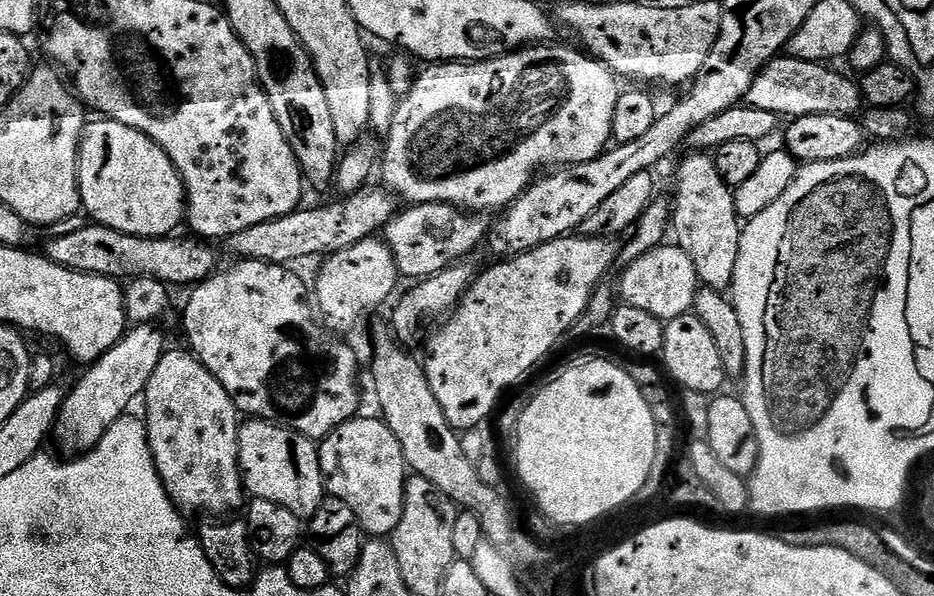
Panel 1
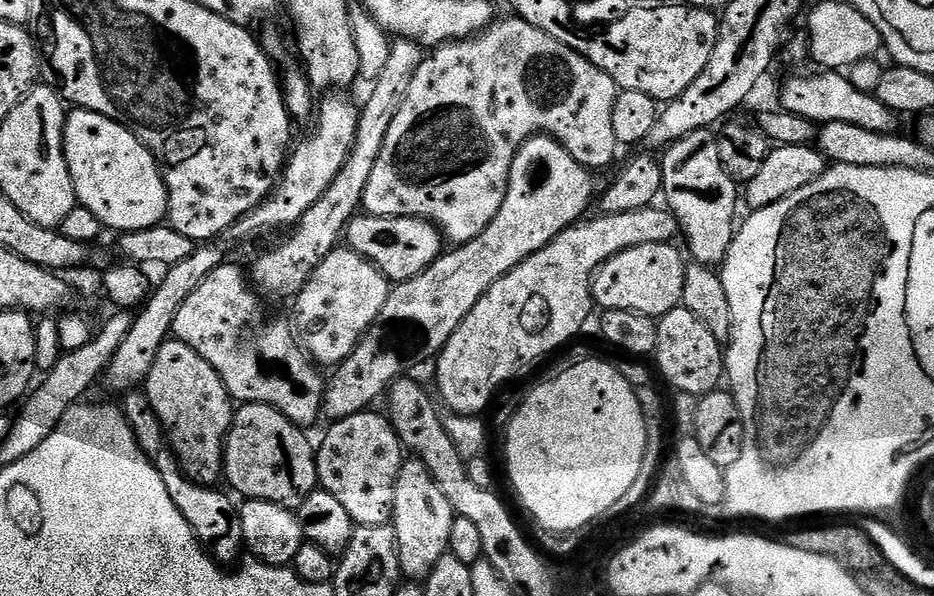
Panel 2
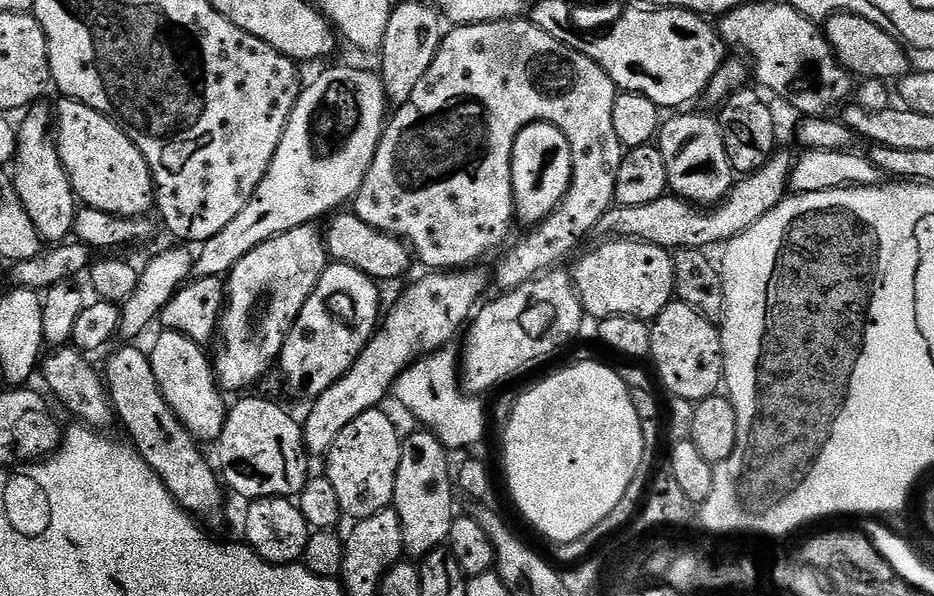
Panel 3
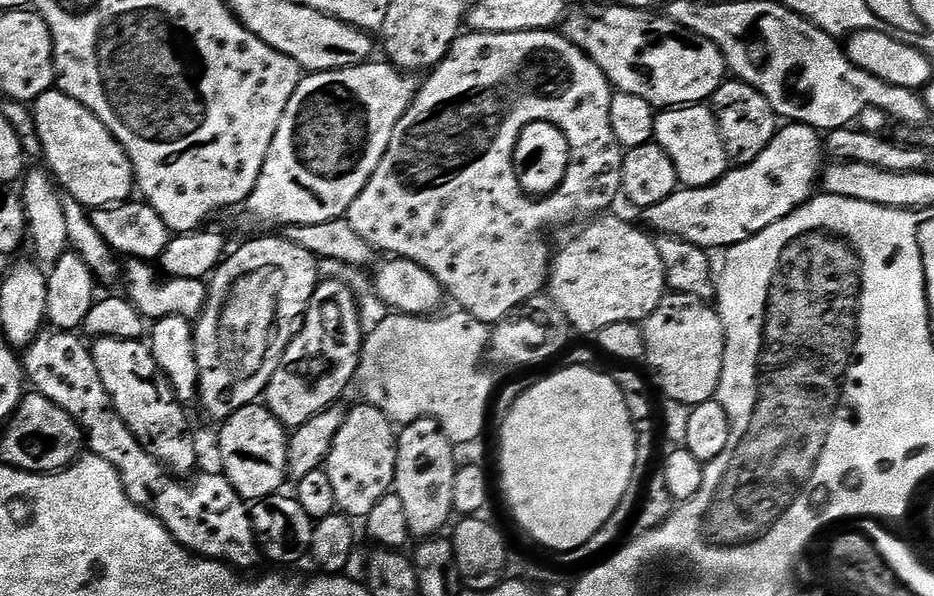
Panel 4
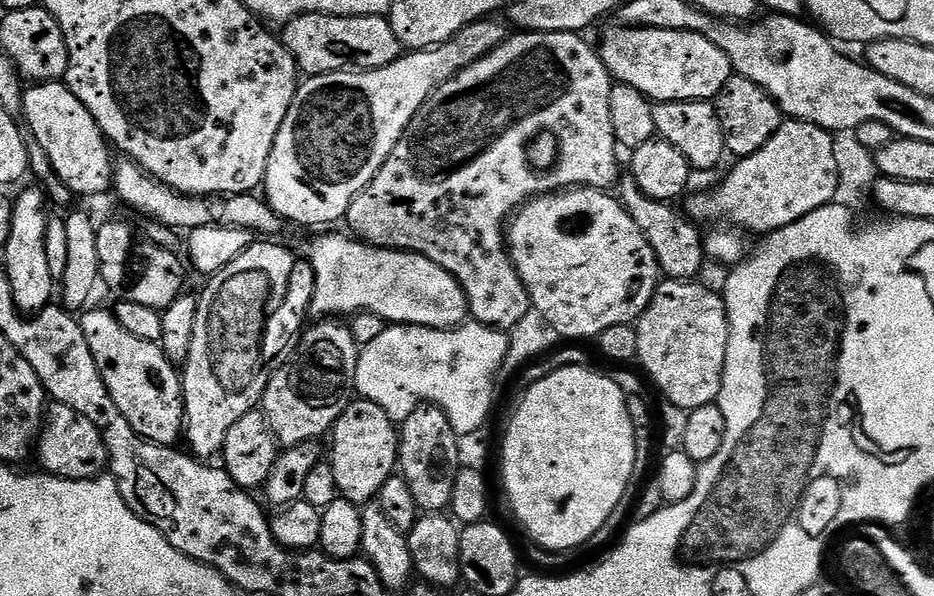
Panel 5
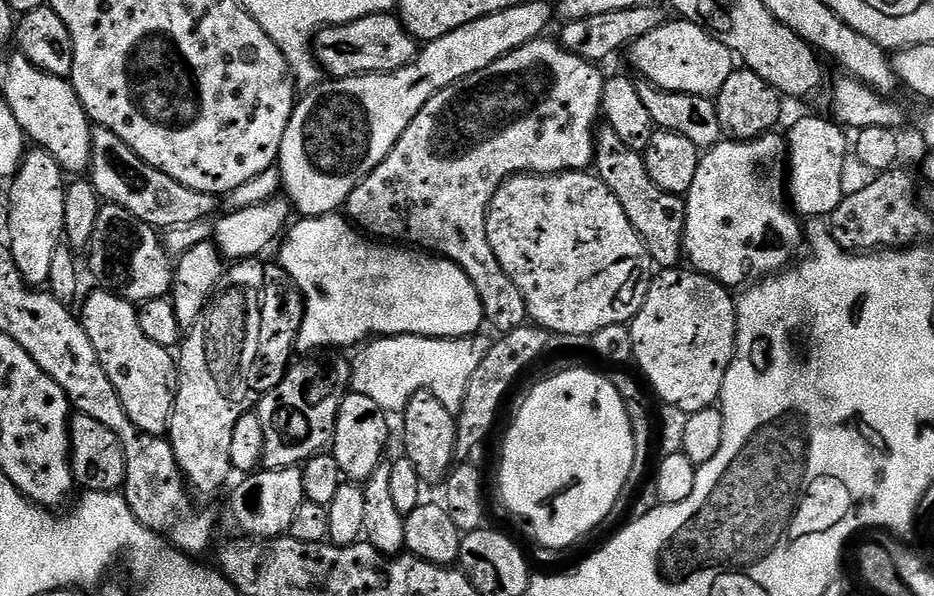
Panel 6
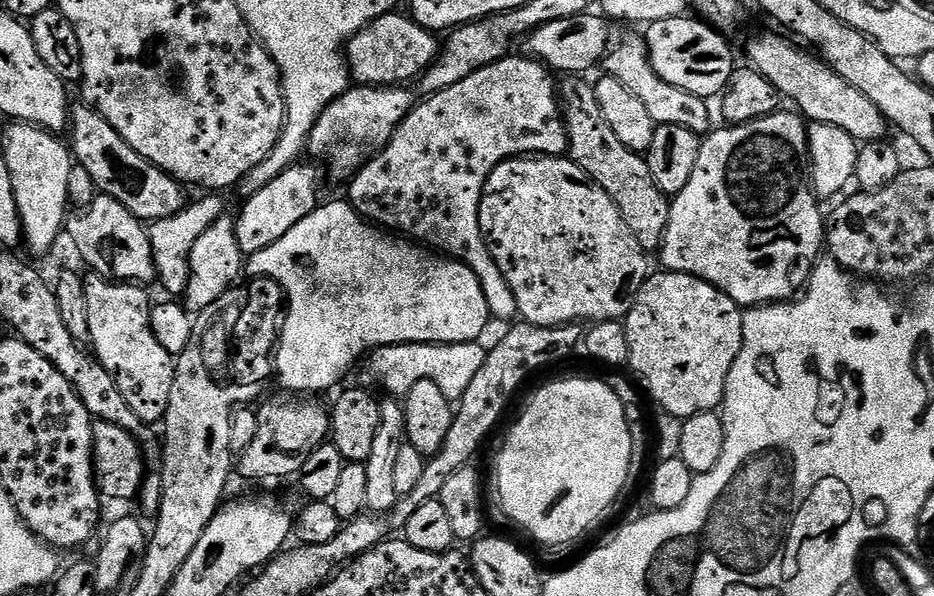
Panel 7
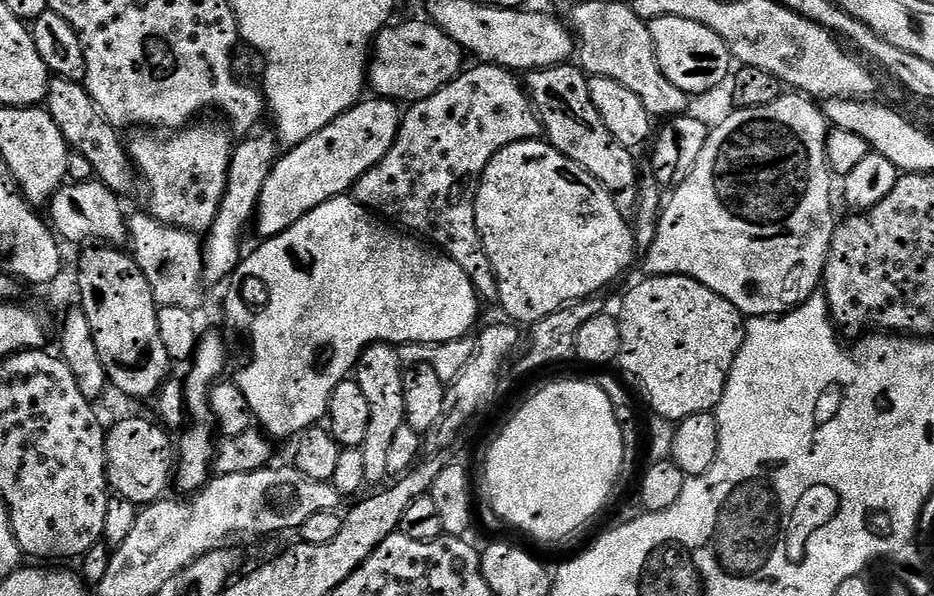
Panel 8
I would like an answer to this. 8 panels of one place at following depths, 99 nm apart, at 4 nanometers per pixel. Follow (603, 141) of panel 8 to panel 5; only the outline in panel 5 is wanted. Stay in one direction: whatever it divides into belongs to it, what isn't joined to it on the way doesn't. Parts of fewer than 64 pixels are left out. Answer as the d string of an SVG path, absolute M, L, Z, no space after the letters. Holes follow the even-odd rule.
M631 174L625 175L618 184L618 199L634 218L634 226L644 232L654 258L660 263L661 273L670 280L695 281L706 265L704 236L701 229L679 207L671 203L644 196Z

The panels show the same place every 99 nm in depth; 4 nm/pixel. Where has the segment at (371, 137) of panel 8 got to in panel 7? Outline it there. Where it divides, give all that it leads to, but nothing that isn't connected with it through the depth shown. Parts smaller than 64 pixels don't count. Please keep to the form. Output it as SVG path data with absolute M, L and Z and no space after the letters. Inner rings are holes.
M300 167L287 168L282 174L278 174L278 178L274 178L274 182L270 182L243 201L244 209L241 210L240 216L235 217L235 222L238 246L244 253L266 250L266 246L278 242L278 238L282 238L286 230L298 226L298 222L302 222L302 218L309 216L318 206L316 172L312 168Z

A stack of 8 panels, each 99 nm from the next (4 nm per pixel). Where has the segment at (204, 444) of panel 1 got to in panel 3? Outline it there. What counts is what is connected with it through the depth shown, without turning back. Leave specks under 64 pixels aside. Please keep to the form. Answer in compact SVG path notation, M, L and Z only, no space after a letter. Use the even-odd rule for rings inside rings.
M167 330L161 331L161 333L161 336L153 342L152 348L150 347L150 359L154 370L154 378L158 382L158 390L162 390L162 398L166 398L170 410L180 419L182 426L197 442L205 442L204 440L215 442L219 440L228 417L229 405L224 404L226 396L216 382L216 371L209 353L207 356L204 353L205 349L190 338L186 338L186 334Z

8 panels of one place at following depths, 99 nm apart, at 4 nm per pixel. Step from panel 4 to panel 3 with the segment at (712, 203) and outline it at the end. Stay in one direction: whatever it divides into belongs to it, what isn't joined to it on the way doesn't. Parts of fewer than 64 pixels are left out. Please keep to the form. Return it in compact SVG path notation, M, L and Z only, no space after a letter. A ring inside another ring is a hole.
M783 150L777 151L757 172L747 173L743 178L737 179L728 195L707 210L671 194L665 194L654 202L646 202L646 206L613 206L600 219L599 235L602 234L601 237L604 238L635 238L645 244L669 250L708 250L711 249L711 244L723 245L754 226L754 222L770 214L770 210L774 210L774 206L778 206L785 199L786 181L793 167L793 157L788 157Z

